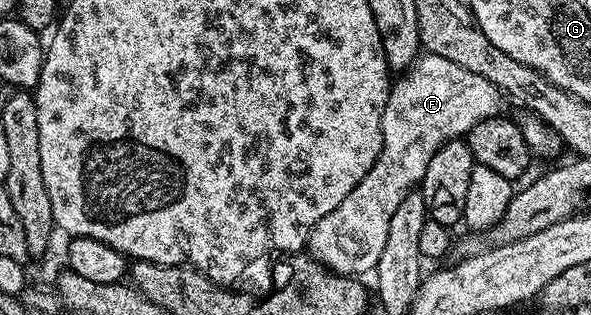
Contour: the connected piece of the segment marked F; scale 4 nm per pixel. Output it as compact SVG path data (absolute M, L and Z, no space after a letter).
M419 53L414 63L401 71L393 79L390 95L382 110L382 151L376 156L376 164L368 168L368 176L340 200L340 204L324 220L317 222L310 230L308 253L311 258L321 262L327 270L335 274L362 274L374 272L377 262L383 253L387 241L388 227L396 208L409 193L416 190L421 183L424 172L428 168L428 160L441 148L443 142L461 139L469 130L476 128L486 118L496 118L503 113L504 95L497 86L493 86L484 76L476 76L476 72L468 72L468 68L460 68L460 64L452 64L452 60L444 60L444 56Z

